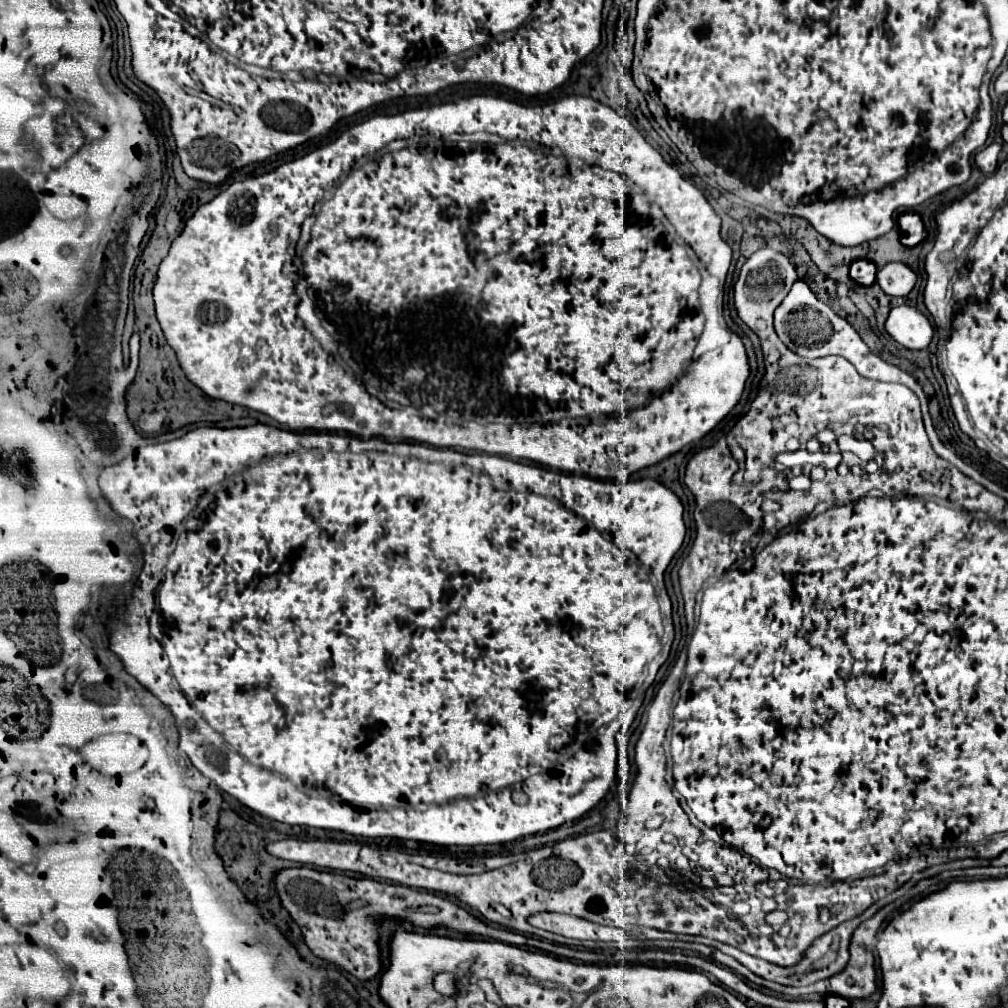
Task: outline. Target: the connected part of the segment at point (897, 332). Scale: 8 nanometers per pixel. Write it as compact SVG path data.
M899 305L891 309L885 329L897 343L913 351L927 349L933 339L933 327L929 319L909 305Z

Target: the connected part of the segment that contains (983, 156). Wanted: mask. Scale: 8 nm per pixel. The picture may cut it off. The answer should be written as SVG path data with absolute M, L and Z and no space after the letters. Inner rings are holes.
M991 143L991 145L985 147L983 151L979 151L977 157L975 157L979 169L981 169L983 173L993 173L995 167L997 167L997 157L999 157L999 153L1001 153L1001 145L999 145L999 143Z

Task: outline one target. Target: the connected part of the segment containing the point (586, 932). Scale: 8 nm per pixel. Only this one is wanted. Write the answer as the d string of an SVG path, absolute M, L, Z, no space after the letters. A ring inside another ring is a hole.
M539 913L539 915L533 915L529 923L543 931L551 931L551 933L571 937L571 939L605 941L605 927L585 921L581 917L565 915L565 913L563 915L561 913Z

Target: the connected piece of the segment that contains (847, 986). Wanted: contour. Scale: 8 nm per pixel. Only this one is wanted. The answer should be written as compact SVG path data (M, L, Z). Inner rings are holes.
M879 915L869 919L865 925L861 925L857 929L857 933L853 935L853 941L851 941L851 959L845 967L845 971L841 971L839 975L833 975L829 979L823 979L819 983L813 983L809 987L795 987L795 991L791 991L791 997L793 999L799 999L799 997L805 997L805 995L839 995L839 997L845 997L845 999L867 999L871 997L875 991L877 991L877 971L875 971L875 935L879 931Z

